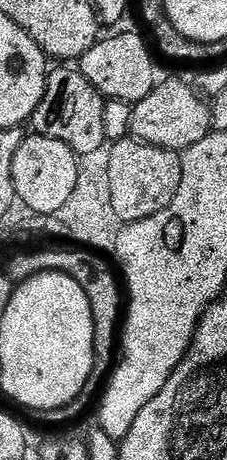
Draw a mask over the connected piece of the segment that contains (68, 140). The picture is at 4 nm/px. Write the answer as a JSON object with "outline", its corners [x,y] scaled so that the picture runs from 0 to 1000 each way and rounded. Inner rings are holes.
{"outline":[[[242,148],[211,157],[198,207],[137,254],[132,278],[145,276],[154,289],[216,302],[269,302],[269,311],[286,311],[286,320],[304,320],[348,341],[458,322],[476,313],[463,293],[463,215],[427,189],[410,189],[410,180],[392,180],[392,172],[348,159],[344,148]]]}

